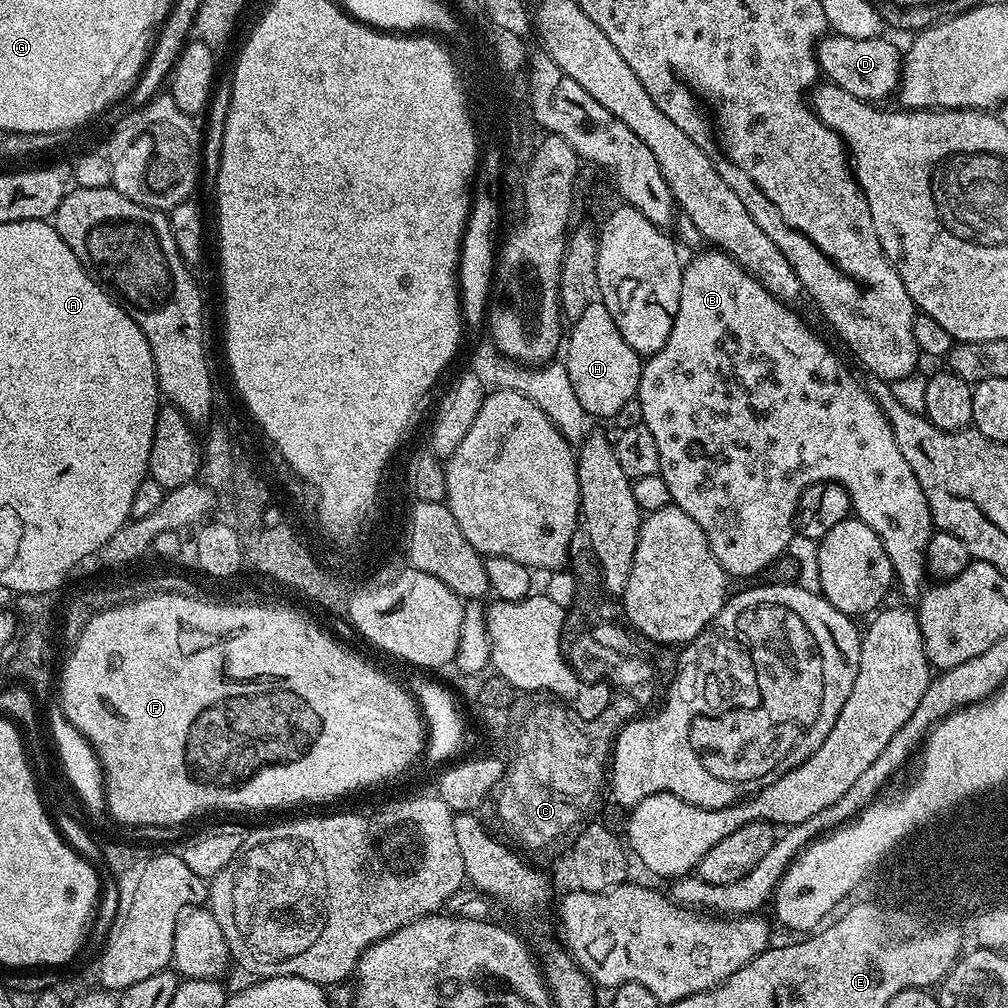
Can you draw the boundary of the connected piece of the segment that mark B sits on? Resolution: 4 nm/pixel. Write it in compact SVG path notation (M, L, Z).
M700 250L692 261L683 265L682 290L678 298L678 314L674 318L674 326L670 330L670 338L666 338L666 346L653 356L643 361L640 370L640 385L636 391L636 399L642 406L642 418L645 426L654 434L654 442L658 442L658 458L660 459L659 475L670 490L672 503L677 504L683 512L690 514L698 526L702 526L702 534L706 534L706 542L710 542L710 550L714 558L722 566L722 570L732 578L758 577L775 560L782 555L780 532L793 527L796 519L796 507L802 490L813 480L833 480L848 491L855 519L866 522L874 530L874 534L882 537L884 549L892 563L895 583L908 596L916 596L920 592L920 579L926 576L926 561L922 551L922 542L930 535L930 524L925 513L916 508L896 508L888 516L888 492L919 493L918 478L914 478L914 470L902 458L898 451L898 442L894 442L894 430L890 430L890 422L880 404L869 394L863 383L852 377L852 372L832 353L832 348L812 328L804 325L804 320L795 312L795 307L779 300L762 282L754 279L747 270L719 250Z

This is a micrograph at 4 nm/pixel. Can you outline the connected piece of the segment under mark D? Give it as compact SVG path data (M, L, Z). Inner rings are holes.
M835 34L825 35L816 45L816 62L821 73L831 83L837 84L846 94L869 102L884 102L888 95L900 87L902 71L902 52L890 41L880 36L874 38L846 38ZM828 75L828 76L827 76Z

